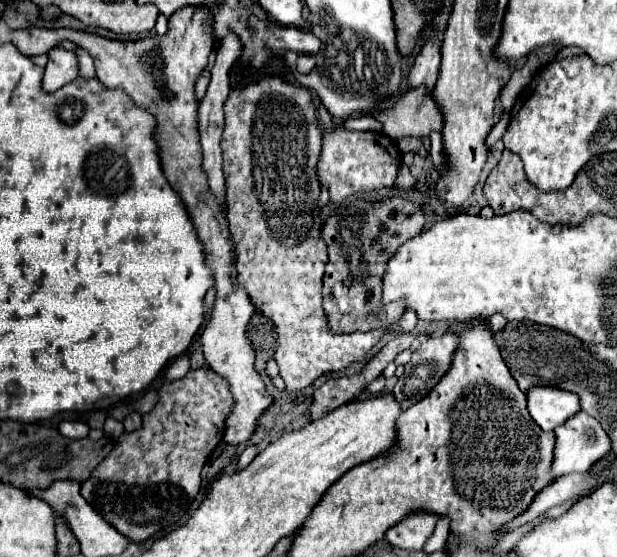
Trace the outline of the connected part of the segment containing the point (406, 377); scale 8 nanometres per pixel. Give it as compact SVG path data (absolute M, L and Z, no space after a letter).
M457 334L431 336L423 344L419 344L419 348L413 352L411 362L405 364L405 374L397 380L397 384L393 388L393 396L403 410L407 410L411 404L419 402L423 396L427 396L431 392L431 388L447 374L447 370L451 368L451 360L453 360L457 346L459 346Z

